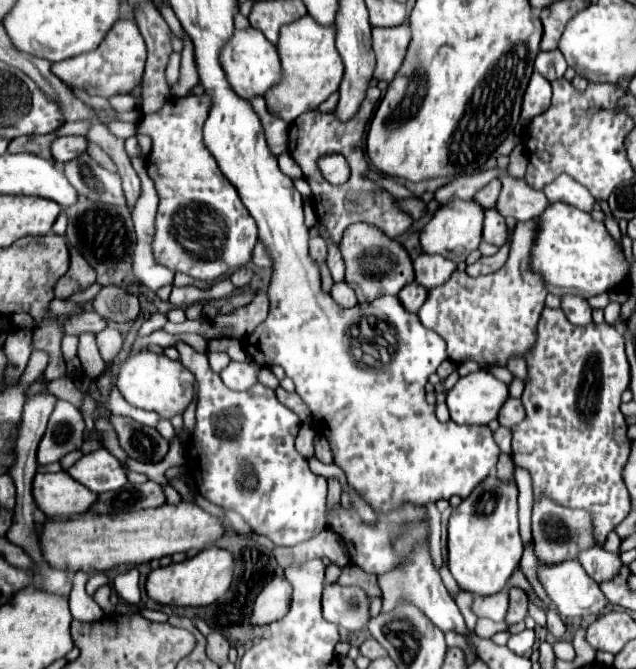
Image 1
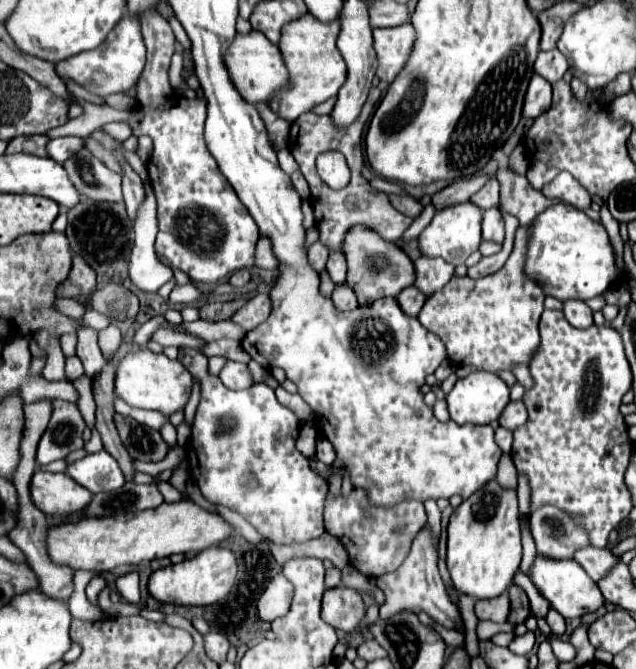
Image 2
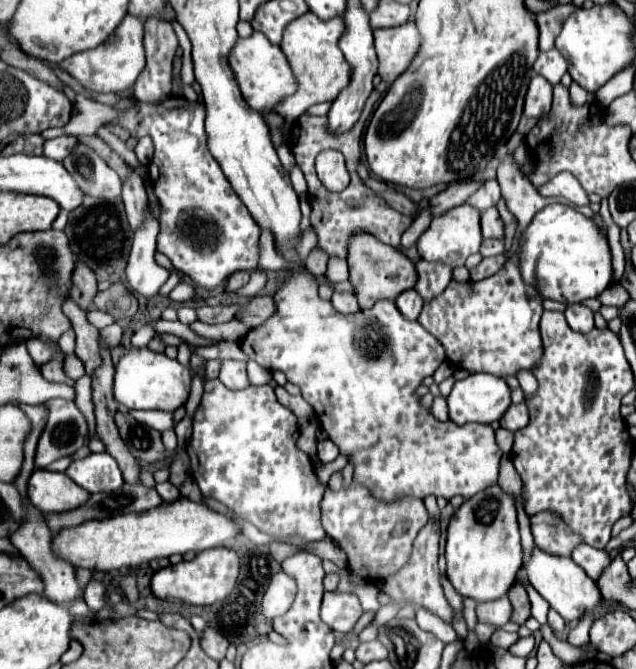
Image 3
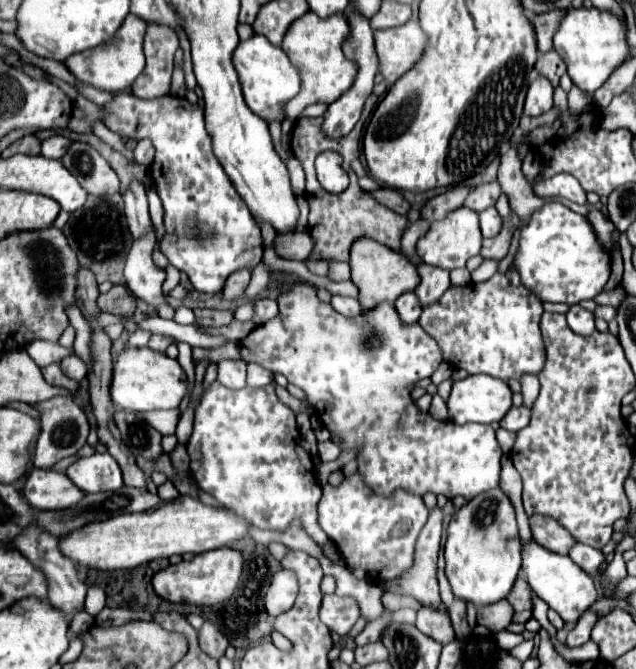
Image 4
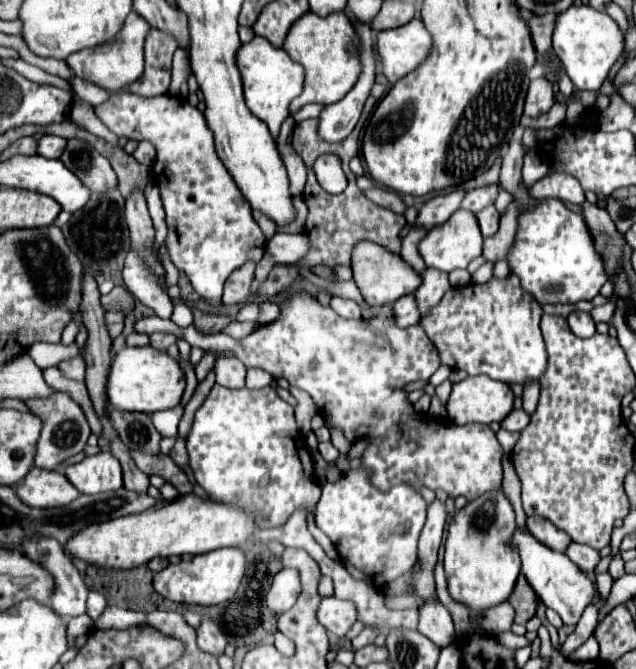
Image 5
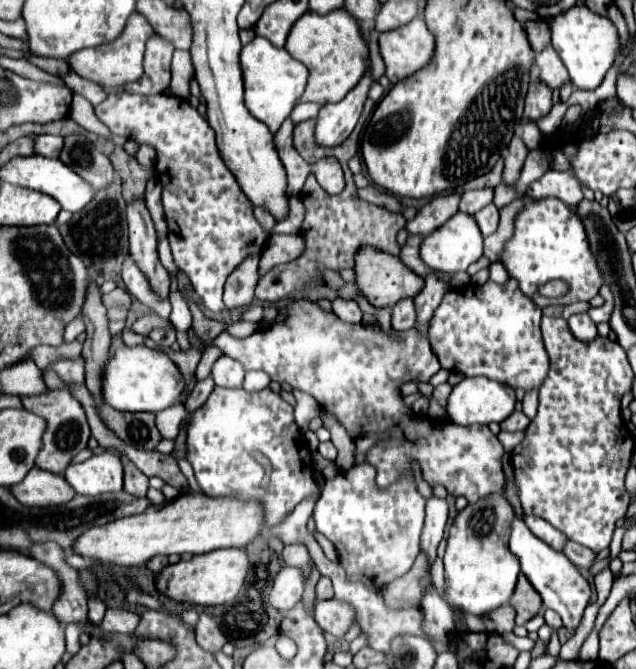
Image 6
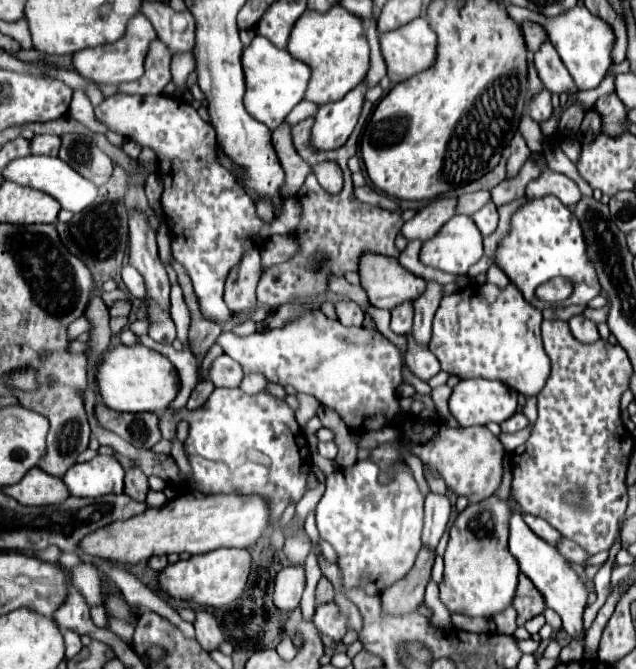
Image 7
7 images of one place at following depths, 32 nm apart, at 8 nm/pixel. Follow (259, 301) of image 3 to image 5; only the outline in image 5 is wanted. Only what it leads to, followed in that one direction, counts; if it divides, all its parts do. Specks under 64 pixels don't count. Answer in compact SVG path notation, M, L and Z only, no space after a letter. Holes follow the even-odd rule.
M262 302L260 304L260 318L258 318L258 324L268 324L268 322L274 322L280 314L280 308L276 302Z

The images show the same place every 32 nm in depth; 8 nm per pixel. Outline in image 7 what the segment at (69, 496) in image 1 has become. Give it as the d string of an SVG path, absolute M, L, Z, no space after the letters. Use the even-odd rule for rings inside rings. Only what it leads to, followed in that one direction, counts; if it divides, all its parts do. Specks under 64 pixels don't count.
M40 468L28 470L28 474L12 486L2 488L4 494L16 498L22 506L46 506L68 498L68 490L60 478L54 478Z

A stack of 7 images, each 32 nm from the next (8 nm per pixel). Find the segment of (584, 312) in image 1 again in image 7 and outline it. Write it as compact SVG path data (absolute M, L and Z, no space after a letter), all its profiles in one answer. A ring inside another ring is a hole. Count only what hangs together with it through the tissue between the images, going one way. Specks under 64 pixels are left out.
M582 314L570 318L568 324L570 324L570 330L572 330L572 336L574 336L576 340L580 340L580 342L592 344L592 342L596 342L596 340L600 338L600 336L598 336L598 328L596 328L596 324L594 324L592 320L584 318Z

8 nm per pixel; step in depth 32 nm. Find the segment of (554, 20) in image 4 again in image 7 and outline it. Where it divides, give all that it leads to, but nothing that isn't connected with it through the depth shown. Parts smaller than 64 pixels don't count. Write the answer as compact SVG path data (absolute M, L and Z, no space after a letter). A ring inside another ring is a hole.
M530 20L520 22L520 32L524 36L524 42L526 42L528 52L536 52L540 48L540 44L544 42L544 34L546 34L542 30L542 26L538 26L536 22L530 22Z

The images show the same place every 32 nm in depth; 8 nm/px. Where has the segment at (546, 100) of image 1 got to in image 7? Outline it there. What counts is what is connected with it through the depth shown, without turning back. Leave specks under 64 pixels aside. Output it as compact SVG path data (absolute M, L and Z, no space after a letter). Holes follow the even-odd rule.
M542 90L538 96L532 98L532 102L526 108L526 114L532 116L532 120L536 120L538 124L550 120L550 116L552 116L552 104L550 104L548 90Z

